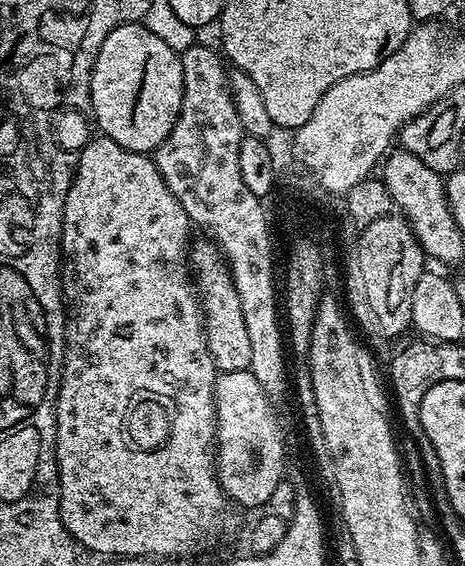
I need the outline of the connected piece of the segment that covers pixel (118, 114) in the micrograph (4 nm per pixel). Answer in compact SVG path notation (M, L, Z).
M142 22L121 24L104 38L90 79L90 106L97 131L133 152L153 153L168 138L182 105L182 58L163 39L156 37Z

